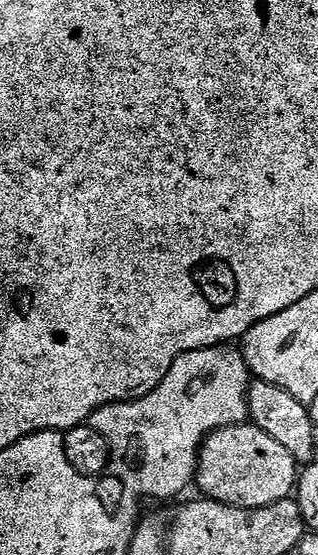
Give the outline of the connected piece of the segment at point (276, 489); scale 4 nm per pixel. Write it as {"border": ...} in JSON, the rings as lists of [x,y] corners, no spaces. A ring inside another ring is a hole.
{"border":[[[250,422],[222,427],[203,442],[195,479],[206,498],[234,507],[264,507],[292,498],[297,487],[297,462],[284,445]]]}

